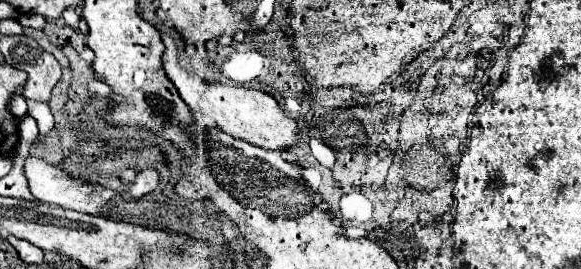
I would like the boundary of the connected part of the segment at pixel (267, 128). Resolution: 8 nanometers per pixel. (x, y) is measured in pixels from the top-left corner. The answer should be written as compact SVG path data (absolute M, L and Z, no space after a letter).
M161 29L163 43L165 43L165 53L163 53L163 67L167 77L173 81L175 89L179 91L181 99L199 115L205 115L217 123L217 127L237 139L243 139L247 143L259 145L263 149L285 149L289 145L295 145L299 141L297 137L297 125L291 117L287 117L277 101L261 91L261 89L247 89L239 85L225 85L225 83L211 83L211 81L201 81L197 71L181 67L179 59L179 49L165 29Z

